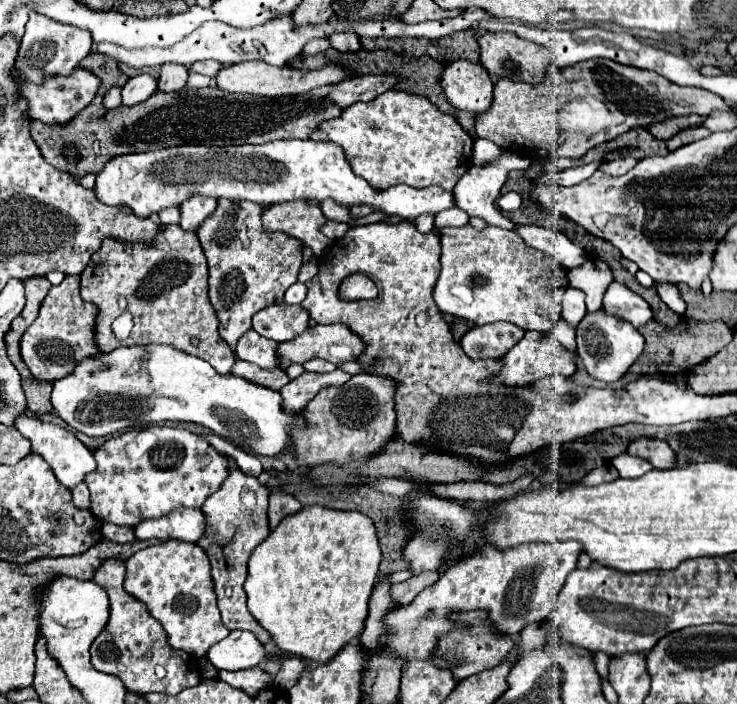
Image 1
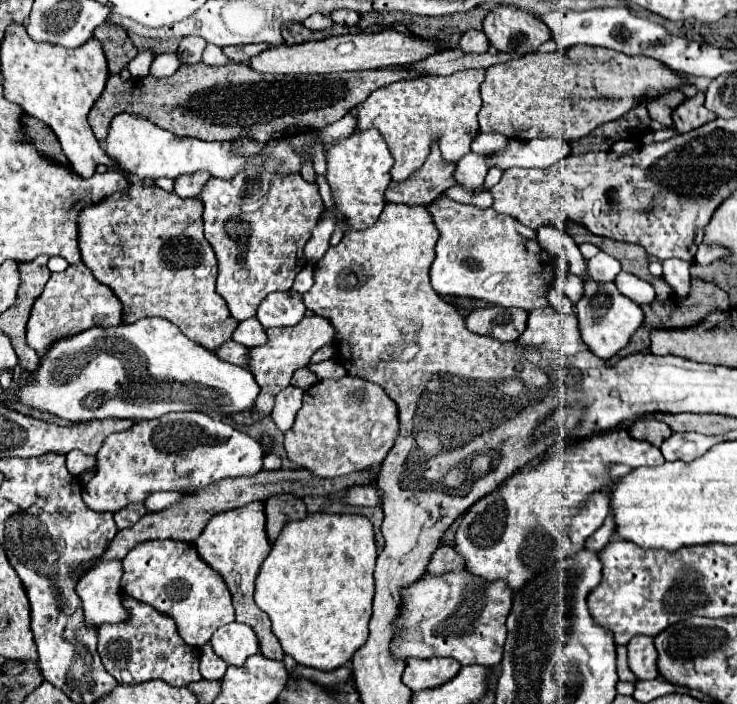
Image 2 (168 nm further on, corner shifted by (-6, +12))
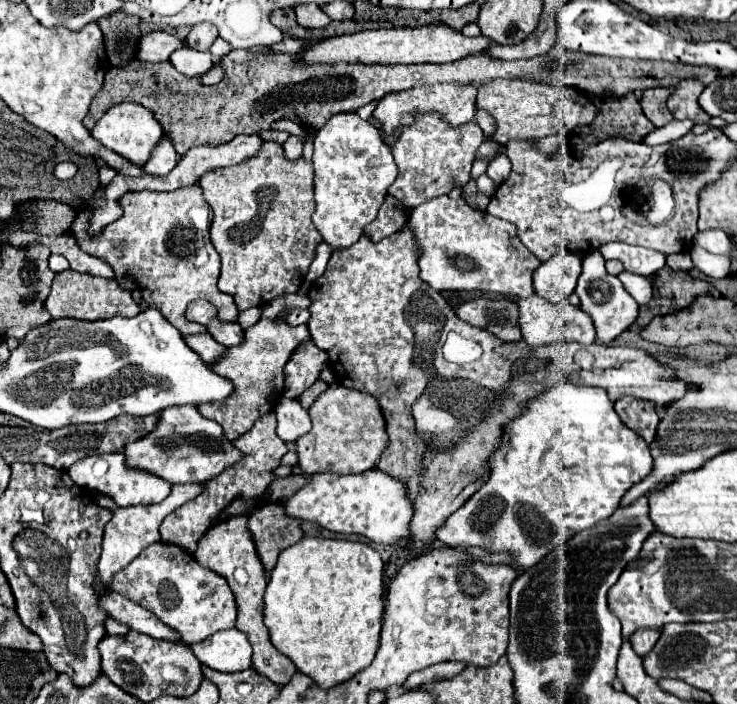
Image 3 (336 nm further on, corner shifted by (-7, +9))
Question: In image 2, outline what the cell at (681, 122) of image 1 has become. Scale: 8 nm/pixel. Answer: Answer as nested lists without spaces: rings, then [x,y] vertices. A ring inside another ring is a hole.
[[[675,90],[667,96],[659,96],[655,100],[649,100],[647,102],[647,110],[649,110],[649,116],[653,120],[657,120],[659,124],[671,128],[673,126],[673,120],[671,120],[671,114],[673,114],[673,108],[677,108],[677,104],[685,102],[685,94],[681,90]]]

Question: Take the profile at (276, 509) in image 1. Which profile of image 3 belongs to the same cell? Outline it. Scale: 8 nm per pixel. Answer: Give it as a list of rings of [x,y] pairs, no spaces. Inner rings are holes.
[[[266,503],[254,509],[248,517],[248,531],[256,543],[256,553],[268,573],[276,567],[280,551],[304,537],[300,521],[286,517],[284,507],[278,503]]]

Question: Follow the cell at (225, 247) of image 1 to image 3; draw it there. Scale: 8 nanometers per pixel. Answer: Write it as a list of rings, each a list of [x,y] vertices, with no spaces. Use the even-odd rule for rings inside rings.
[[[264,141],[254,157],[202,175],[200,187],[214,211],[210,239],[222,257],[218,289],[222,293],[232,293],[240,311],[248,307],[262,307],[280,295],[296,293],[308,273],[310,263],[314,261],[316,247],[322,243],[322,237],[312,223],[312,213],[316,207],[312,163],[304,157],[290,161],[278,141]]]

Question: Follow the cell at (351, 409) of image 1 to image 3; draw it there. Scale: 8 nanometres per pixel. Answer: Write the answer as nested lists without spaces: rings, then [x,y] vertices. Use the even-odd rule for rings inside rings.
[[[330,385],[310,407],[312,431],[296,441],[300,457],[300,469],[306,475],[312,473],[364,473],[376,467],[382,451],[386,449],[386,423],[378,401],[360,391],[352,391],[340,385]]]

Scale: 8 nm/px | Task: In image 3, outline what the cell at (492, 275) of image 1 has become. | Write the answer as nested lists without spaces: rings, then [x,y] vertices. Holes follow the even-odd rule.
[[[434,197],[414,207],[408,227],[418,243],[420,279],[436,291],[488,291],[506,297],[534,295],[532,273],[540,261],[522,245],[516,227],[508,221],[476,211],[464,199]]]

